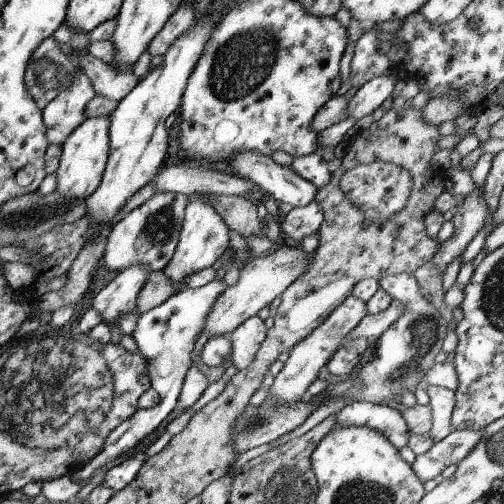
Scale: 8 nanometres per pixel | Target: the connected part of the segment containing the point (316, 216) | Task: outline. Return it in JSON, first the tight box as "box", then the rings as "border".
{"box":[281,200,323,245],"border":[[[311,200],[307,206],[293,207],[281,216],[281,239],[299,245],[301,238],[318,231],[323,217],[321,206],[315,200]]]}

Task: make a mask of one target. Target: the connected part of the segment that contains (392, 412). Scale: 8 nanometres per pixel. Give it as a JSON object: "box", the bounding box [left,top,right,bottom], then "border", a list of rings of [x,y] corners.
{"box":[335,402,408,450],"border":[[[352,402],[335,413],[337,426],[367,426],[380,432],[397,450],[405,447],[408,428],[400,412],[387,405]]]}

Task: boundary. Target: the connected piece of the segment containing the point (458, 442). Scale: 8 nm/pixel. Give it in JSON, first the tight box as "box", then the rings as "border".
{"box":[410,430,483,482],"border":[[[470,430],[450,431],[445,438],[433,443],[427,452],[416,456],[410,464],[413,474],[419,482],[427,482],[438,478],[439,473],[451,463],[457,463],[465,458],[465,454],[475,448],[475,444],[483,438],[483,431]]]}

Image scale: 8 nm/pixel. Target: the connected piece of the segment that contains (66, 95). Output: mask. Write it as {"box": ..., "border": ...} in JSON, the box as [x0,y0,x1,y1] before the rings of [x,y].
{"box":[42,68,94,146],"border":[[[75,68],[71,84],[42,110],[48,144],[61,146],[65,142],[65,138],[85,120],[85,104],[94,96],[93,87],[83,70]]]}

